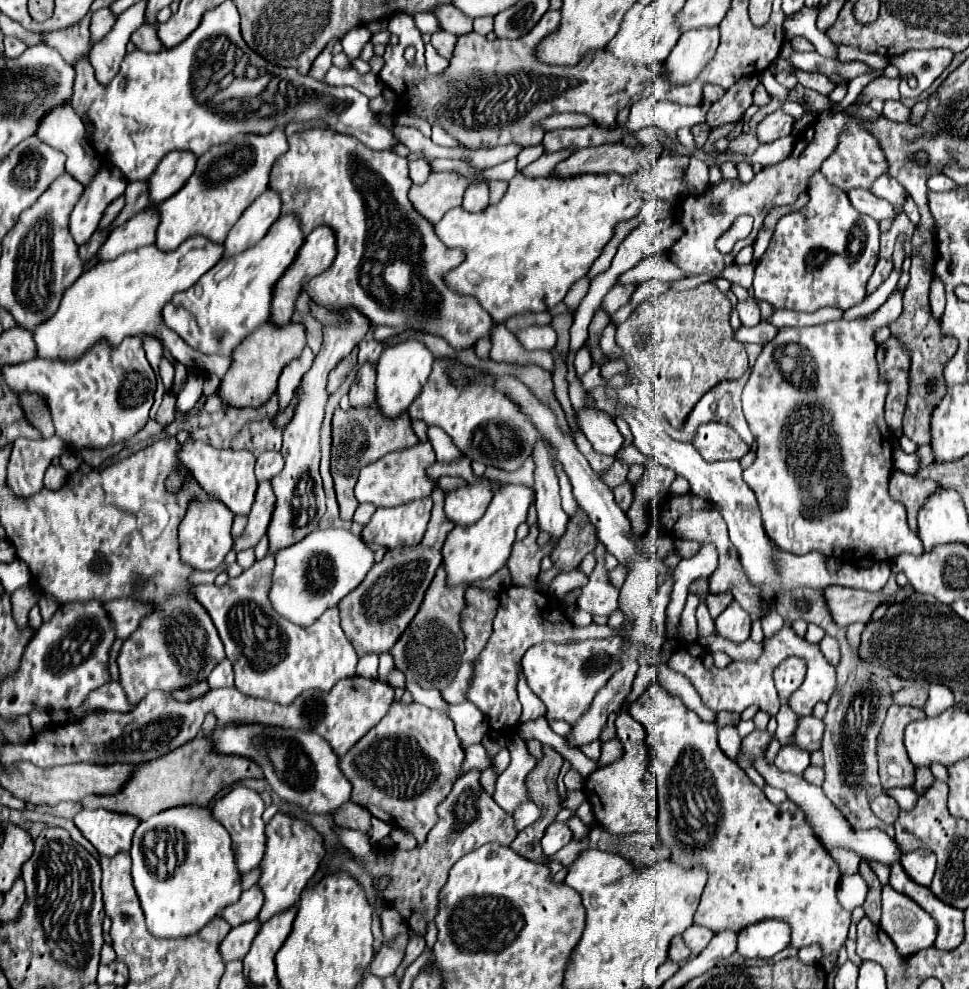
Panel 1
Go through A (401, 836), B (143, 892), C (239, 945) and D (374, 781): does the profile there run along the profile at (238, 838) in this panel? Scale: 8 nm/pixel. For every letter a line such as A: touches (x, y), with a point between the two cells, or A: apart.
A: apart
B: touches (230, 839)
C: apart
D: apart

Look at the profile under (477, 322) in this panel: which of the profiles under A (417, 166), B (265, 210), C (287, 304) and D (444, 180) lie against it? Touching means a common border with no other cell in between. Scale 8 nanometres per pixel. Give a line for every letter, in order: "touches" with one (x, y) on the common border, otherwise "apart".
A: touches (408, 173)
B: touches (279, 196)
C: touches (336, 249)
D: touches (416, 209)

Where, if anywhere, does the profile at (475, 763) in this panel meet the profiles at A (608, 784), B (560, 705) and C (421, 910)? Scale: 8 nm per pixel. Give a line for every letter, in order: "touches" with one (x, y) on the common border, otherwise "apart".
A: apart
B: apart
C: touches (468, 772)

